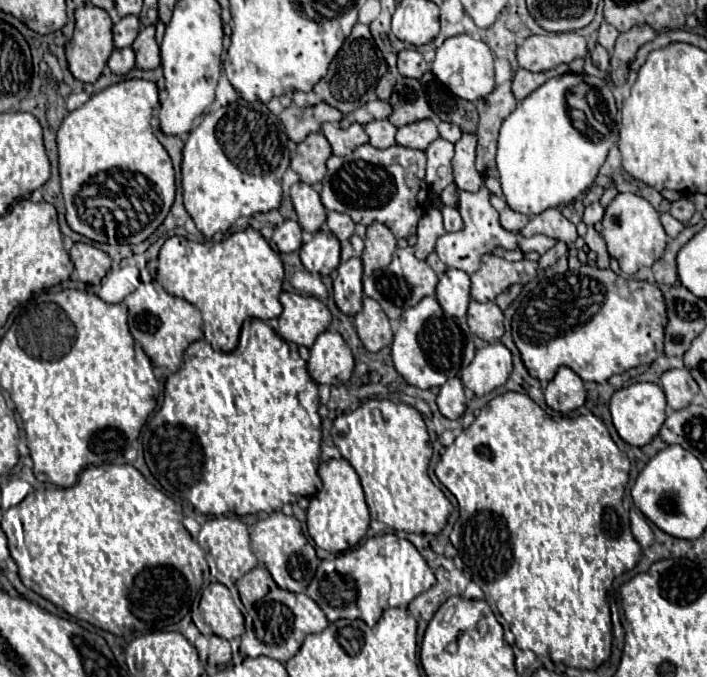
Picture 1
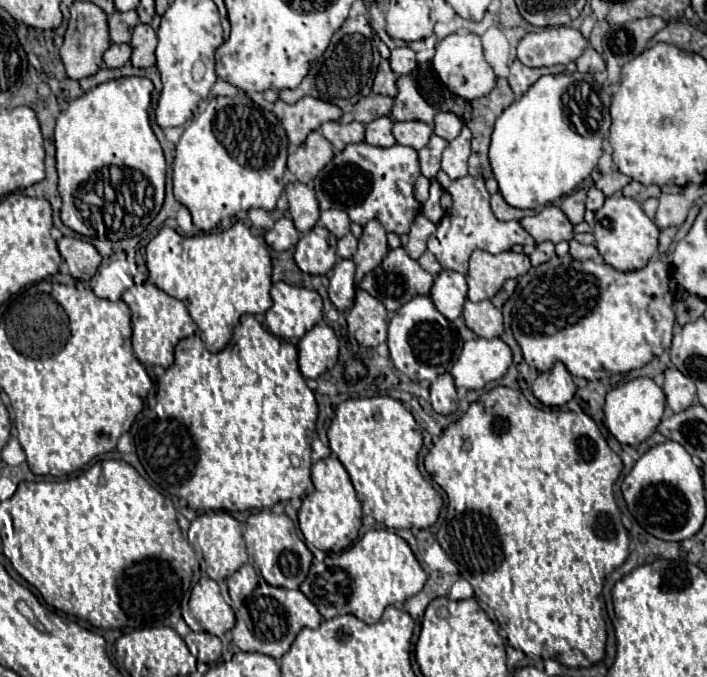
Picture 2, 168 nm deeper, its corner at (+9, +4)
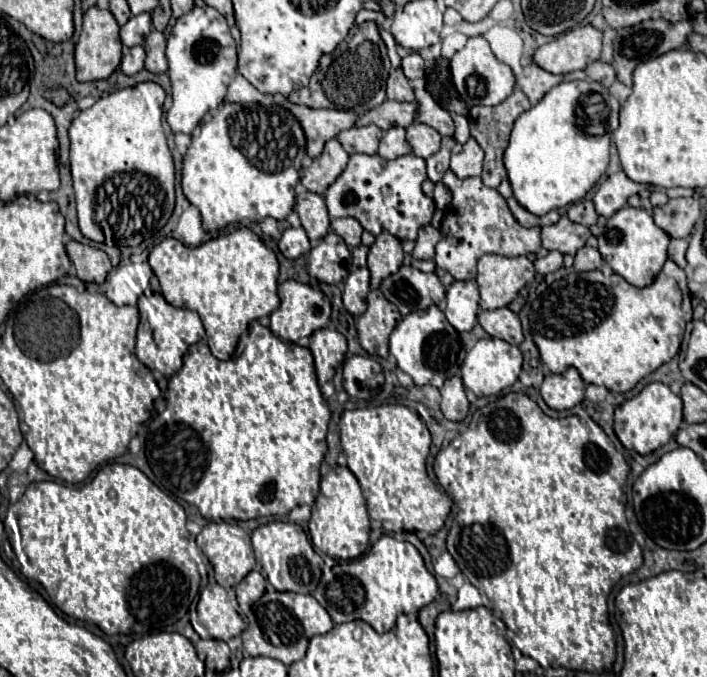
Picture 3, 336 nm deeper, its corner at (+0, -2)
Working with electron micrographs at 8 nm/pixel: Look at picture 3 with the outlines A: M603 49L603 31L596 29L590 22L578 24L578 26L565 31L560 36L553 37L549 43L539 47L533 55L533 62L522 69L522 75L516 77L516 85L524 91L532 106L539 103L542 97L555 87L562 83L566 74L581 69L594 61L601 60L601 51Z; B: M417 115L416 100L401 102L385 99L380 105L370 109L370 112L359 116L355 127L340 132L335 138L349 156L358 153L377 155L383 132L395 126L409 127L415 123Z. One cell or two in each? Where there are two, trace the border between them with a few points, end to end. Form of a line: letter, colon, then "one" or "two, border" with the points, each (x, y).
A: two, border (534, 63), (549, 71), (563, 77)
B: two, border (356, 126), (372, 123), (383, 131)

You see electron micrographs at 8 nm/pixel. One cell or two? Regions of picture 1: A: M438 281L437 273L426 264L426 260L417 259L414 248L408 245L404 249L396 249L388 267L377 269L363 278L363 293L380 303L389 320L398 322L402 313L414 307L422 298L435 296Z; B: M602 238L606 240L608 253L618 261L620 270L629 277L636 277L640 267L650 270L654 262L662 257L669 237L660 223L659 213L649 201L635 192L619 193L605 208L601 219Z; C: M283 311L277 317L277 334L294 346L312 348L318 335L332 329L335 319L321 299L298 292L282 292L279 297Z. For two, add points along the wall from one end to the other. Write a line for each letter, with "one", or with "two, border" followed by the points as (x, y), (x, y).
A: one
B: one
C: one

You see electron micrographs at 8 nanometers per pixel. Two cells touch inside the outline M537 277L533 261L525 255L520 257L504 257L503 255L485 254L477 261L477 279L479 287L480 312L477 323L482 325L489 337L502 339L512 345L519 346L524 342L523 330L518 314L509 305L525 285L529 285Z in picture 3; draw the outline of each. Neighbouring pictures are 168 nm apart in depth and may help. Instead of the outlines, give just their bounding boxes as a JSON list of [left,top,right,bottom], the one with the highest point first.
[[477,254,537,311],[477,306,524,346]]

